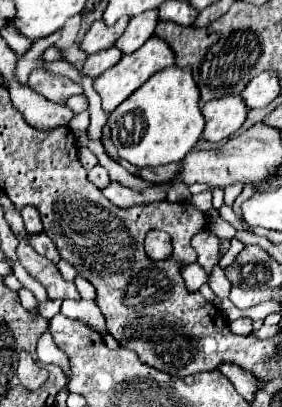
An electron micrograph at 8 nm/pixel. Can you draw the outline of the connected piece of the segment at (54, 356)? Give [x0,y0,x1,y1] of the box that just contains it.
[37,328,71,378]

